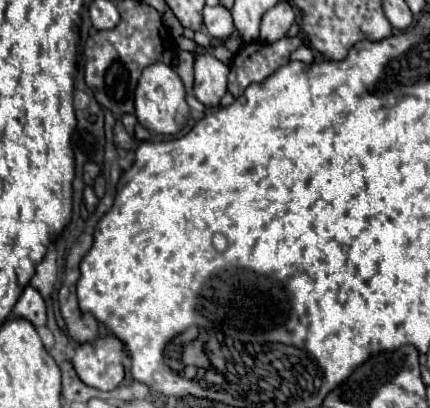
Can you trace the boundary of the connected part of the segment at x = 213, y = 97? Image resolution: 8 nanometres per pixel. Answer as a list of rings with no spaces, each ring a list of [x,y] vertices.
[[[205,52],[195,60],[195,96],[205,106],[217,106],[227,92],[229,66]]]

